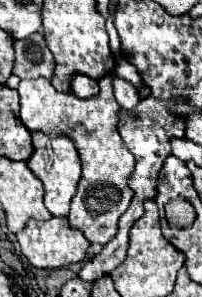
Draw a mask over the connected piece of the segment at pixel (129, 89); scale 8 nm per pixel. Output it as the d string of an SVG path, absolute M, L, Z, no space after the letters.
M113 77L113 89L115 89L115 99L117 99L119 107L123 107L127 111L135 109L135 105L141 101L137 89L129 81L125 81L121 77Z

